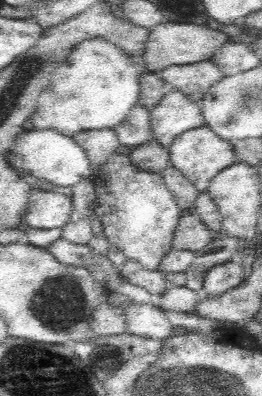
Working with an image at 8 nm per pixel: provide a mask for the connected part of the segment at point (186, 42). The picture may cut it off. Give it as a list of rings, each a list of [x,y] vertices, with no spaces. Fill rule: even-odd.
[[[165,20],[149,29],[148,40],[144,44],[143,63],[150,72],[158,73],[167,66],[192,65],[204,60],[210,61],[210,56],[228,40],[228,36],[220,30],[212,30],[202,24],[182,24]]]

